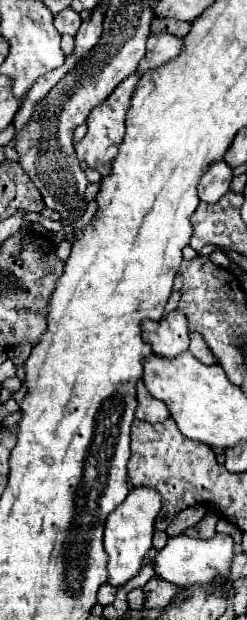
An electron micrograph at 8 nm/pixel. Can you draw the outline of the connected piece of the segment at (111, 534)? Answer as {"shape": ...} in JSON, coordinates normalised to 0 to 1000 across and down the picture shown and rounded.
{"shape":[[[555,784],[522,794],[498,813],[482,813],[425,842],[425,890],[441,894],[433,919],[441,939],[457,945],[498,945],[571,919],[571,906],[611,884],[611,868],[628,858],[628,839],[652,826],[652,797],[595,784]]]}

